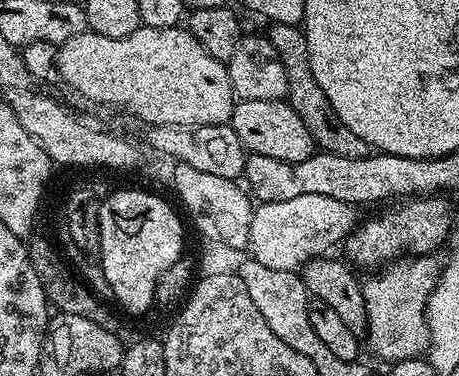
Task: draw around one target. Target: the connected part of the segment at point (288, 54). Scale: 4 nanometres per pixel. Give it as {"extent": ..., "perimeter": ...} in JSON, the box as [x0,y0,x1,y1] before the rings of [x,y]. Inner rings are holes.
{"extent":[268,23,371,158],"perimeter":[[[271,23],[269,27],[268,39],[272,42],[276,54],[280,54],[280,62],[284,62],[284,74],[288,74],[286,91],[288,103],[292,106],[292,110],[296,110],[296,114],[300,114],[304,126],[308,126],[308,134],[312,134],[315,145],[328,154],[340,154],[340,158],[364,158],[371,155],[370,144],[364,142],[360,134],[348,130],[344,122],[340,122],[340,114],[332,110],[332,102],[328,102],[328,94],[320,90],[320,82],[316,82],[312,74],[312,62],[308,58],[305,31],[297,24]]]}

